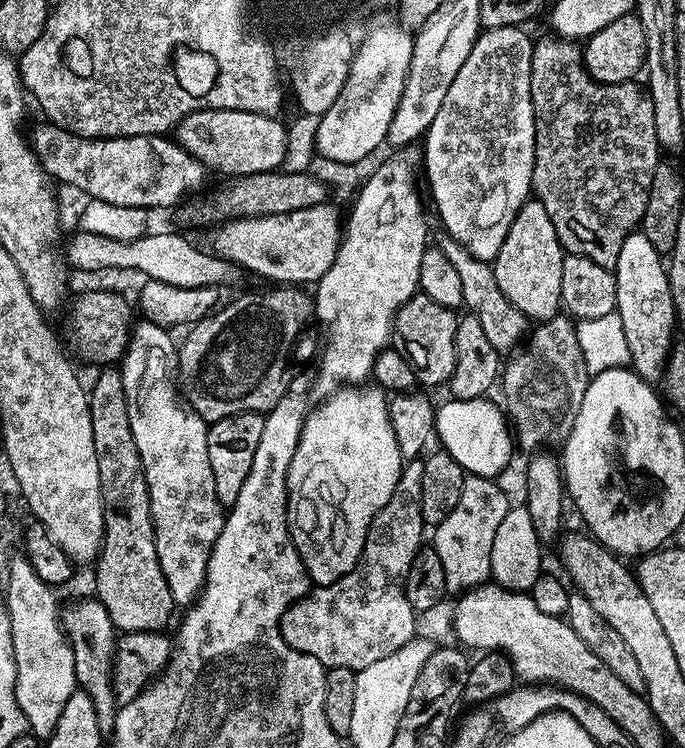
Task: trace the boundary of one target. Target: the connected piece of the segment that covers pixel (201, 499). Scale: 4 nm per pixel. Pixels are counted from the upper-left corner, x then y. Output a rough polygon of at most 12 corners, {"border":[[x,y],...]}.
{"border":[[147,318],[118,367],[173,605],[204,588],[226,508],[177,341]]}

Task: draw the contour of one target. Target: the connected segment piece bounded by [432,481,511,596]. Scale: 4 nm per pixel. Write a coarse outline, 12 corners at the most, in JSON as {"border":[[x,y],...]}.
{"border":[[498,483],[468,488],[435,527],[447,593],[490,577],[511,508]]}

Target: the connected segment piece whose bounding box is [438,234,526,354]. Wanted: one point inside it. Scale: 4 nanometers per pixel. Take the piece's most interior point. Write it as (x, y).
(503, 324)

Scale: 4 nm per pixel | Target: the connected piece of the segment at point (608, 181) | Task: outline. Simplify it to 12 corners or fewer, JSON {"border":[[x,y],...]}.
{"border":[[535,45],[535,199],[615,269],[662,160],[639,83]]}

